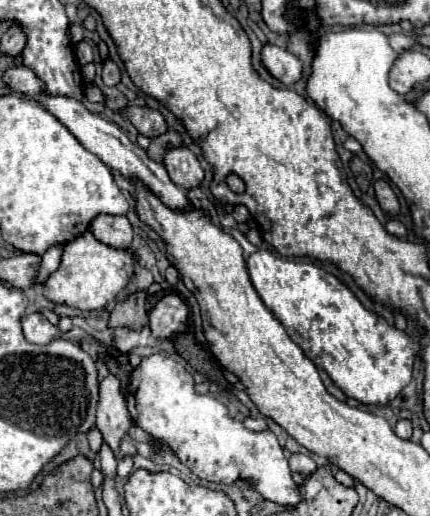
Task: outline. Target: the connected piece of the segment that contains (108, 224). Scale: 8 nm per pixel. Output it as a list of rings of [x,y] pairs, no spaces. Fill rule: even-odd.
[[[96,215],[92,219],[90,231],[98,241],[114,249],[128,249],[134,237],[130,221],[126,217],[114,217],[114,215]]]

